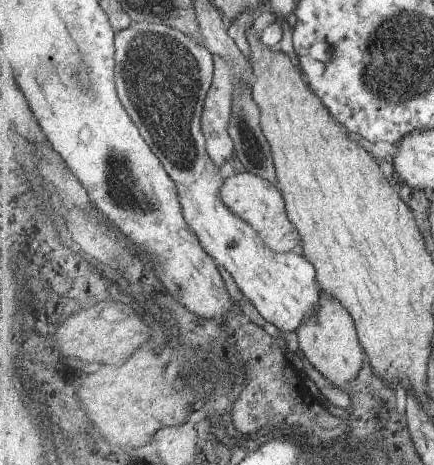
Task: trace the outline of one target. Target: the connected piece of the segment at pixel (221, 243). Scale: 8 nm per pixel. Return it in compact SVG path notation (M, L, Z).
M137 18L128 30L118 32L116 36L116 60L120 62L116 72L120 98L124 98L124 108L128 110L132 120L139 126L143 137L147 139L156 156L162 160L168 174L176 182L183 213L204 250L234 278L239 290L254 302L262 317L280 331L297 332L298 328L316 314L322 290L317 282L317 270L305 256L293 251L278 252L272 250L262 236L238 214L234 214L220 196L220 188L226 178L220 174L222 166L210 158L206 150L206 136L202 132L202 114L208 91L215 78L215 57L202 44L198 44L192 36L170 28L164 24L156 24Z

